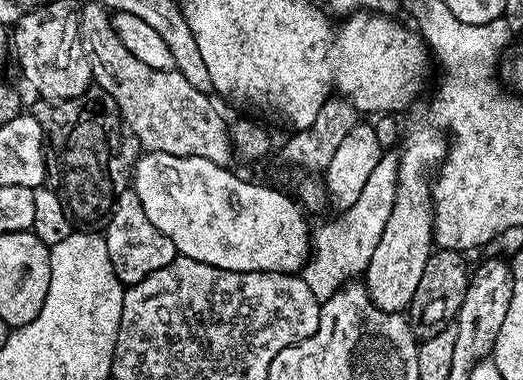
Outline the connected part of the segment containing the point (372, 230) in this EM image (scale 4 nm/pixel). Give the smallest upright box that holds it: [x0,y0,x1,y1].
[301,153,400,303]

